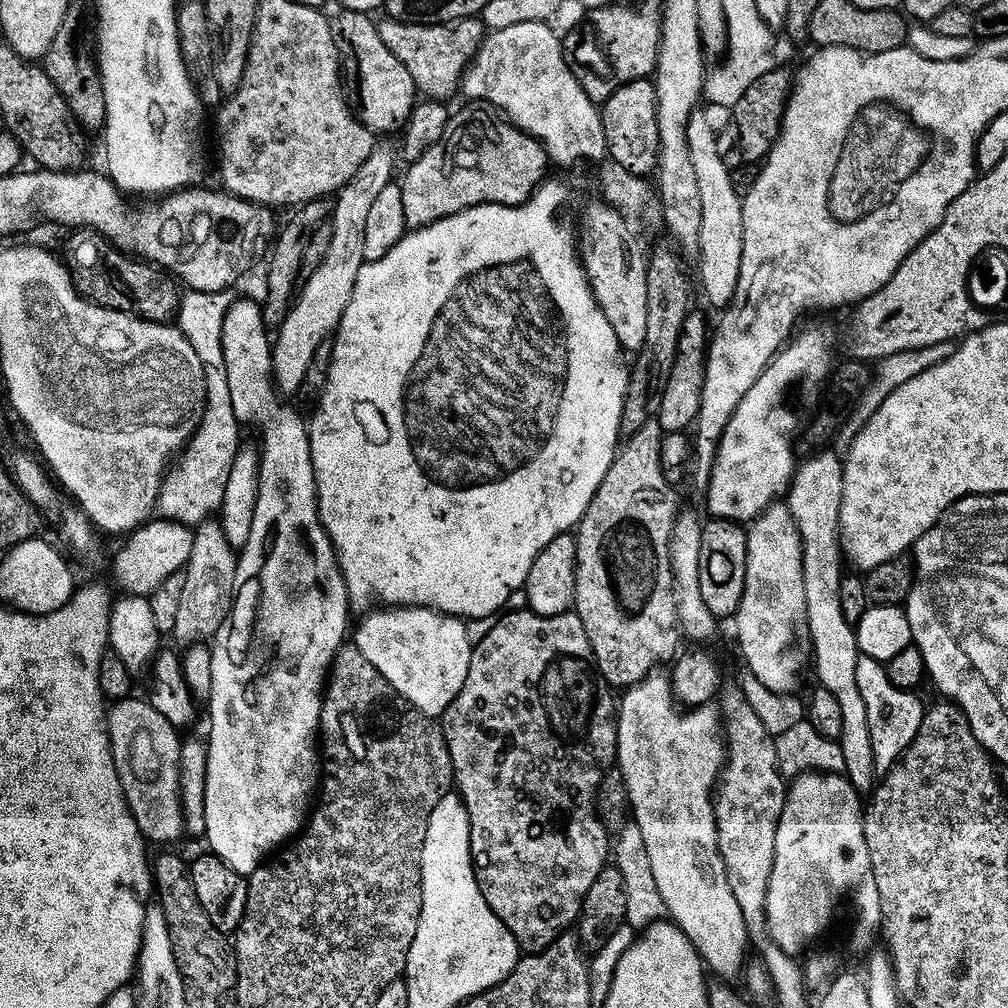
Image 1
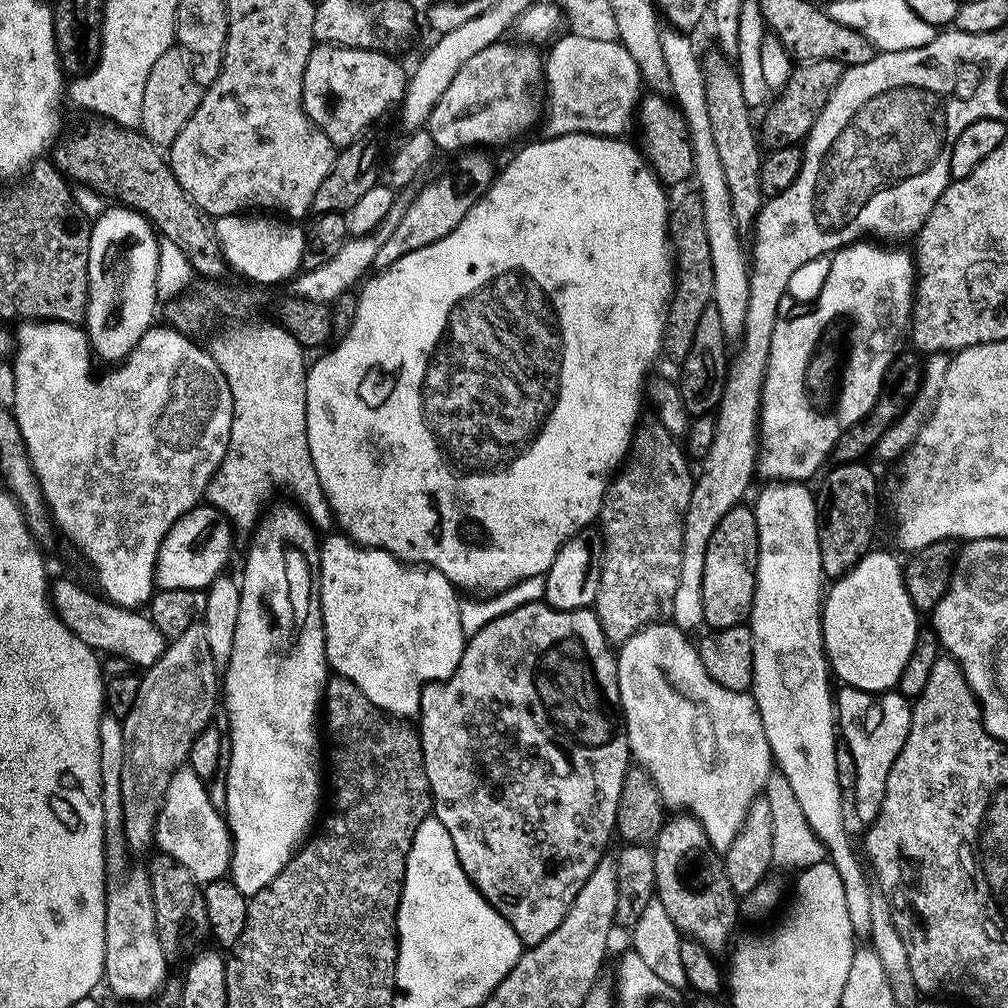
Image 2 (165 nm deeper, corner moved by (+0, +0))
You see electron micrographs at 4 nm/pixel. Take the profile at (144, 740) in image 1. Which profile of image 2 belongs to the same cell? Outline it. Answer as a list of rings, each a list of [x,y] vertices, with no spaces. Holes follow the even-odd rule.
[[[190,767],[177,770],[170,778],[160,802],[160,815],[156,818],[154,844],[163,855],[174,858],[203,886],[221,879],[232,862],[232,833],[221,809],[212,805],[208,797],[209,785]]]

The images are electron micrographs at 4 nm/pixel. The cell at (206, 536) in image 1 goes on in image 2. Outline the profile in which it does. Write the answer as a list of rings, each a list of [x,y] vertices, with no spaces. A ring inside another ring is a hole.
[[[197,622],[165,647],[162,658],[143,669],[138,686],[138,698],[130,706],[130,714],[122,717],[124,725],[124,761],[122,762],[122,810],[124,811],[124,838],[129,849],[144,848],[153,843],[160,802],[170,778],[185,767],[190,746],[198,734],[213,721],[212,711],[218,708],[218,666],[212,661],[206,642],[203,623]]]

